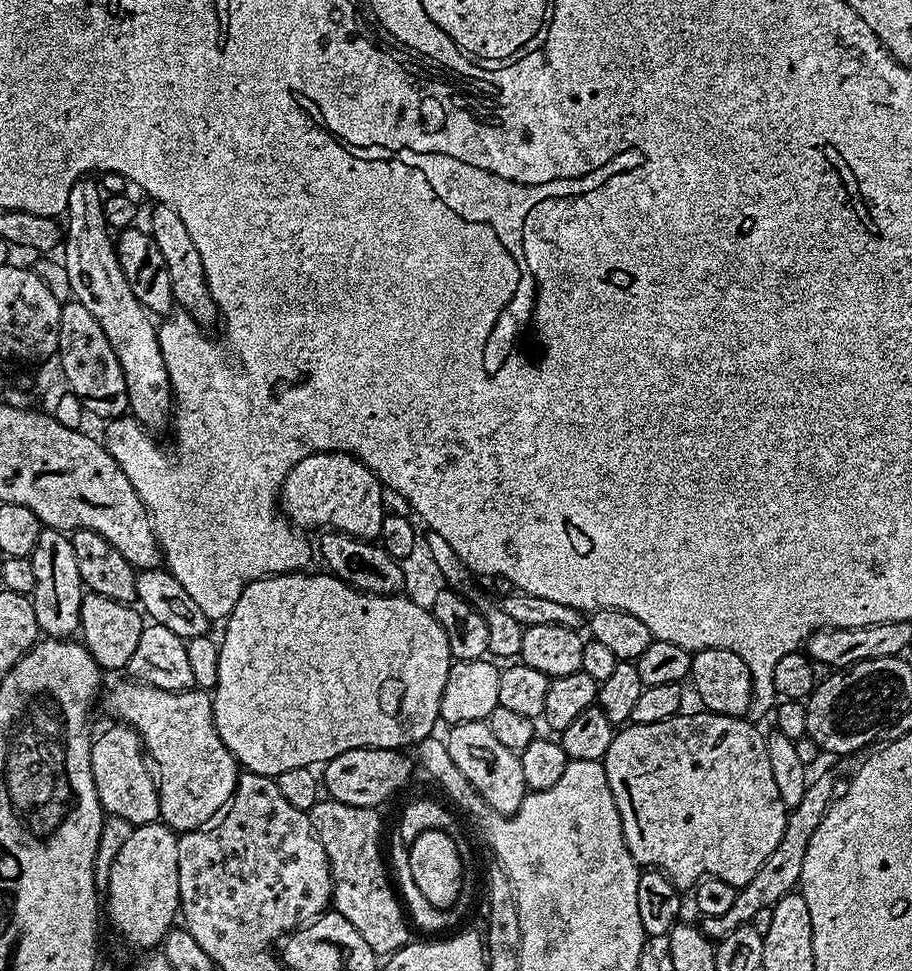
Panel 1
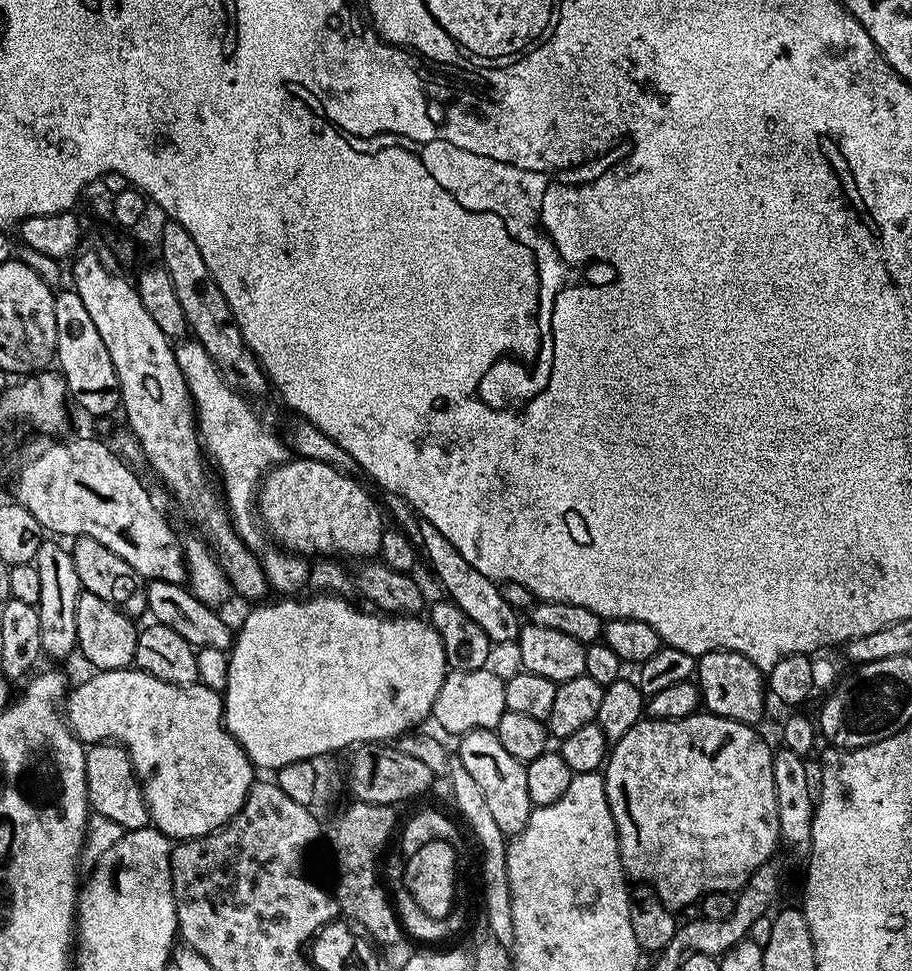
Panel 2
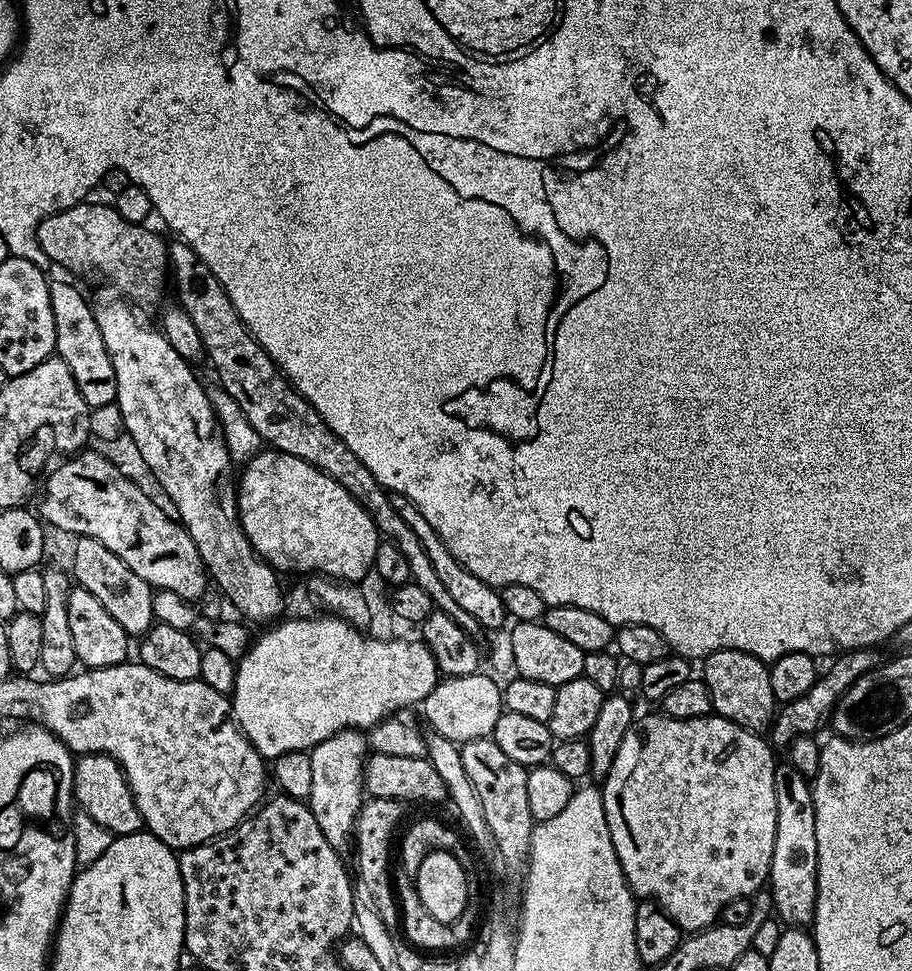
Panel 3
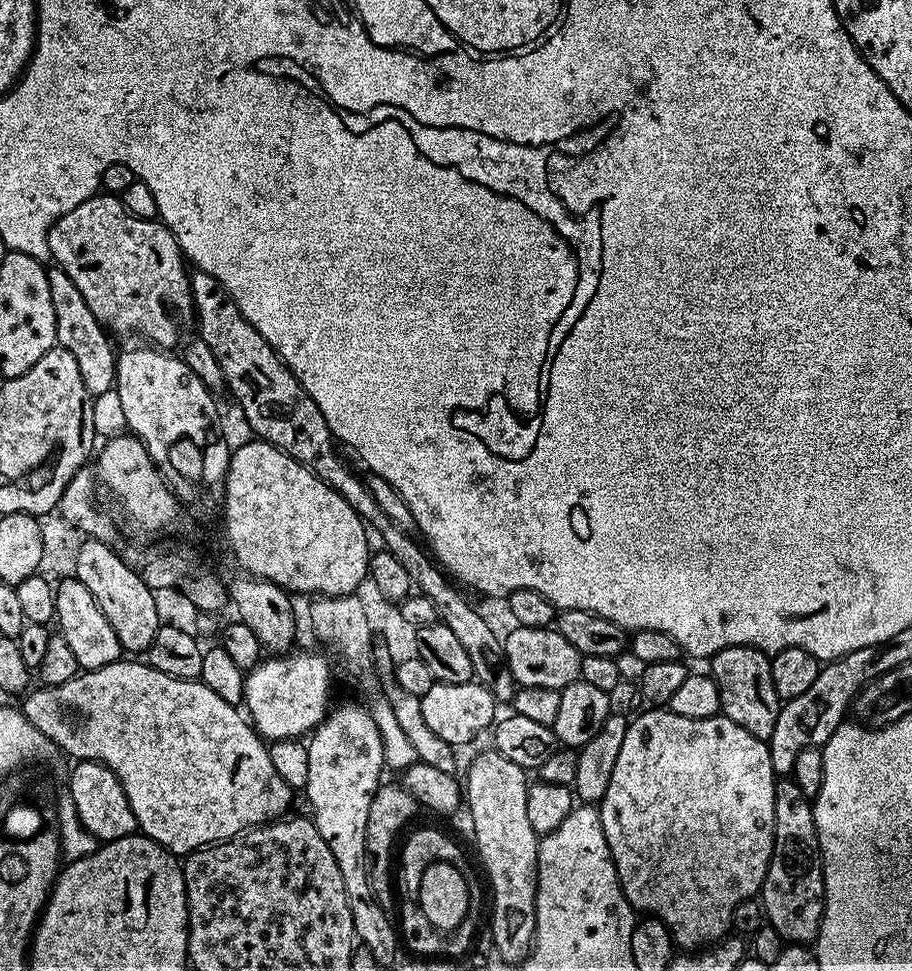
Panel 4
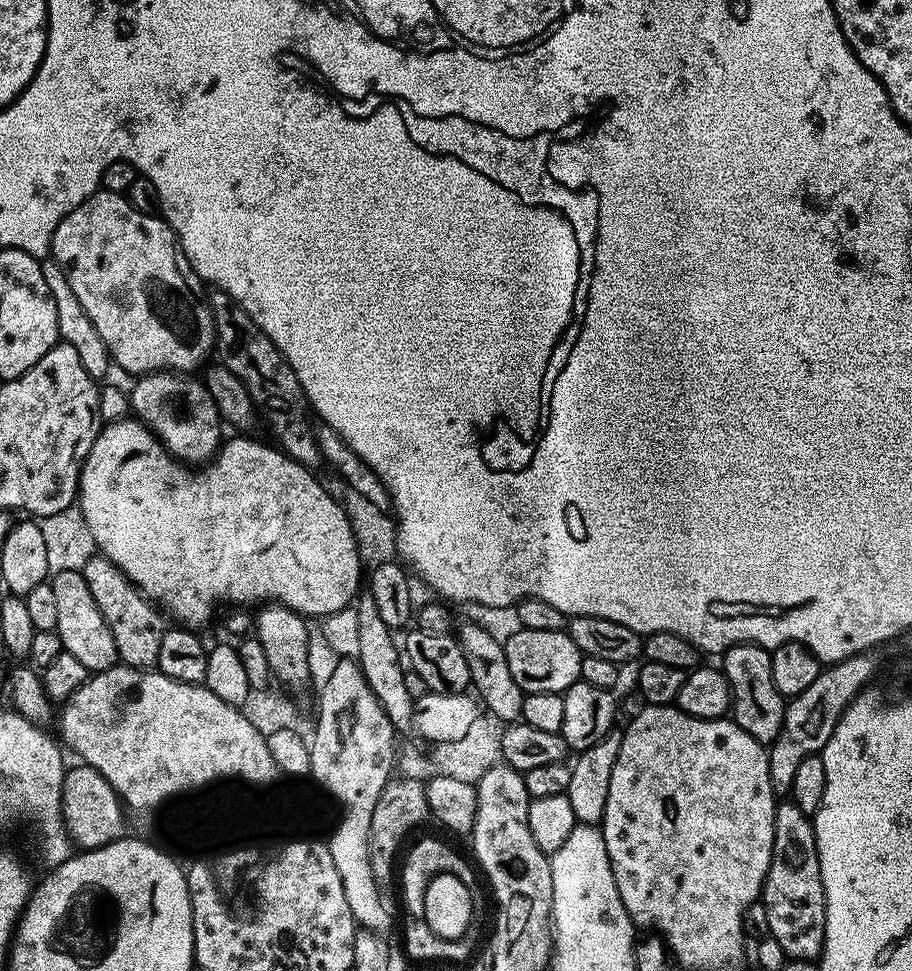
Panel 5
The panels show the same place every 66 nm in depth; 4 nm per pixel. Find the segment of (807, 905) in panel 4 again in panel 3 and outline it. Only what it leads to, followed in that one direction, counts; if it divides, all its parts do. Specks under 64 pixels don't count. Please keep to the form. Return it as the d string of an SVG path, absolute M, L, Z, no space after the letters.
M790 762L777 763L774 770L776 822L775 844L769 868L768 888L775 915L789 927L807 927L816 915L817 904L817 832L816 805L809 777L803 776Z

